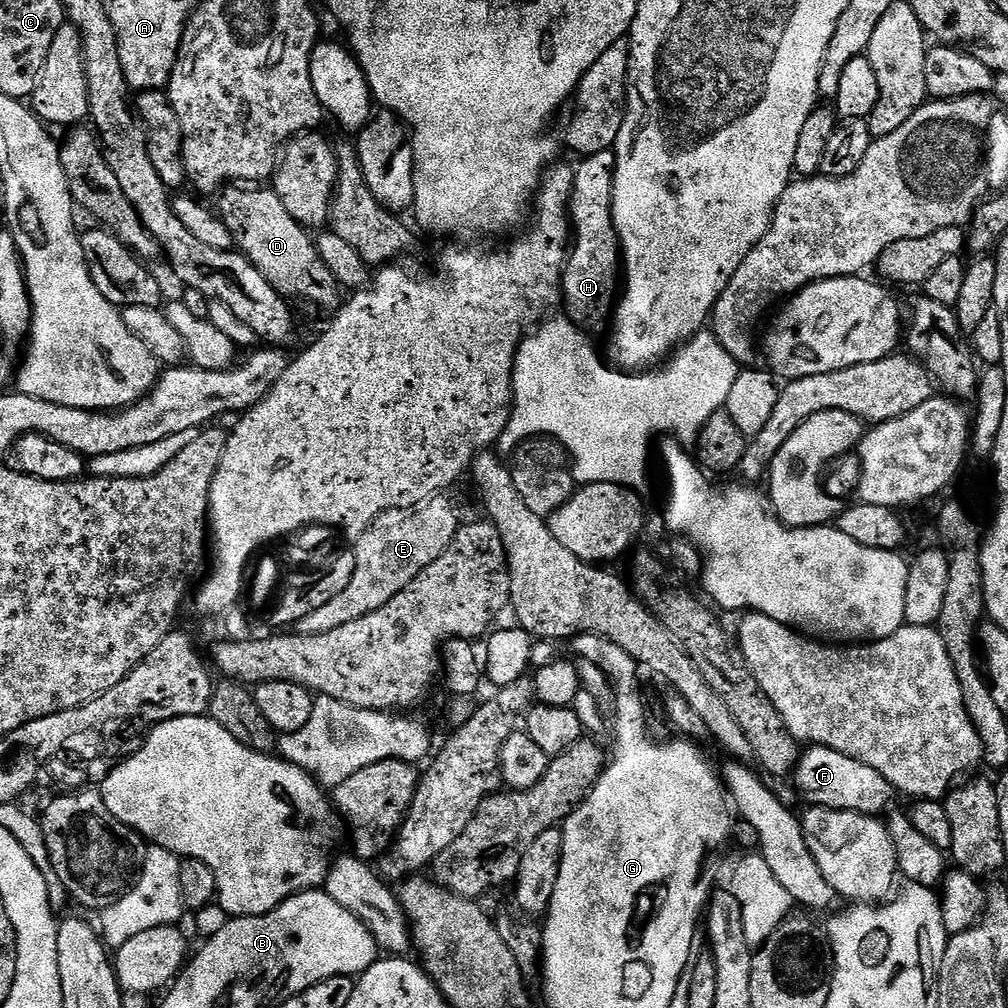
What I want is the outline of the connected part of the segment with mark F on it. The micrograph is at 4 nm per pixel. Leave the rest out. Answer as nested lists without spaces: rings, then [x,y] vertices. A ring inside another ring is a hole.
[[[821,744],[803,749],[800,761],[794,769],[795,776],[797,790],[809,800],[809,805],[817,808],[833,808],[857,812],[863,816],[879,817],[893,807],[892,783],[882,774],[878,774],[874,766],[866,766],[866,762],[858,762],[838,750],[830,750]]]

